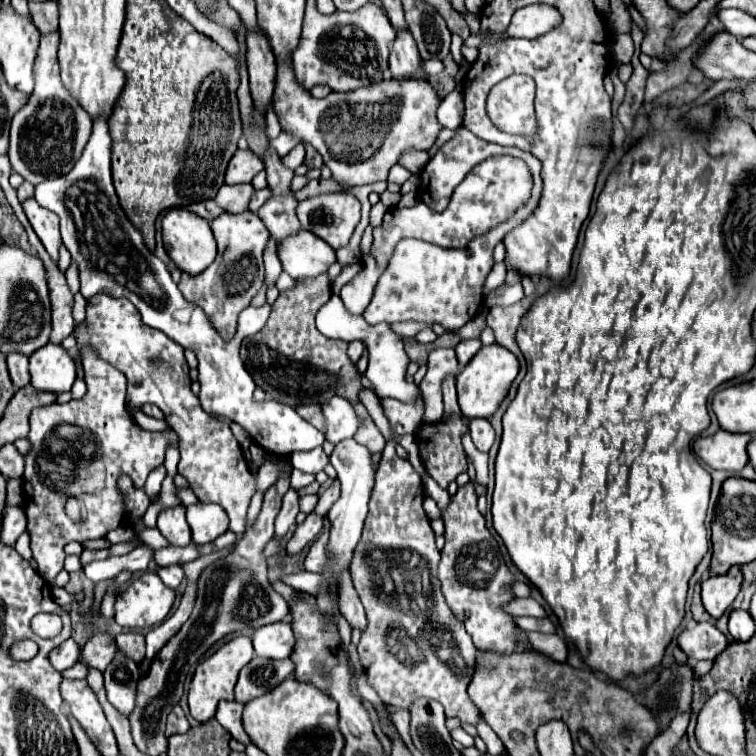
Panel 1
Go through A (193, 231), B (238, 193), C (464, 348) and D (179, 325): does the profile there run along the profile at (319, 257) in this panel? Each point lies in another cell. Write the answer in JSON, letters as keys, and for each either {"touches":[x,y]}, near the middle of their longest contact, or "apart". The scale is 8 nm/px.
{"A":"apart","B":"apart","C":"apart","D":"apart"}

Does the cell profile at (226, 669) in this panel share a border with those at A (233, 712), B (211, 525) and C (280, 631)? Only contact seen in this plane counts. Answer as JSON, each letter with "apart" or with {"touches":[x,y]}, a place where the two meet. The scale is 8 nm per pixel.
{"A":{"touches":[218,703]},"B":"apart","C":{"touches":[252,645]}}

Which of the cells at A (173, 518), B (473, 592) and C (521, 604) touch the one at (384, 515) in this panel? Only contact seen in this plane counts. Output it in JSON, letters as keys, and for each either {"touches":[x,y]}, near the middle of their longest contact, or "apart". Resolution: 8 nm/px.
{"A":"apart","B":{"touches":[449,606]},"C":"apart"}

